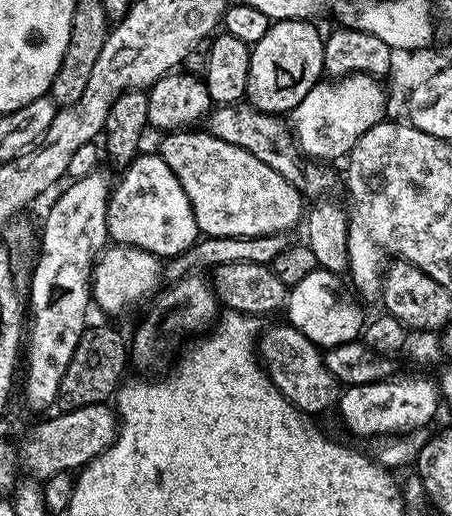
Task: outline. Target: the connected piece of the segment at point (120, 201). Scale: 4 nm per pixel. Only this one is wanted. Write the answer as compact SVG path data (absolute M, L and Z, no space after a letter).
M157 154L135 156L132 163L125 165L123 172L126 173L113 185L110 204L106 208L109 239L114 244L143 248L159 258L173 258L188 251L200 233L188 194L184 194L176 174L168 170Z

